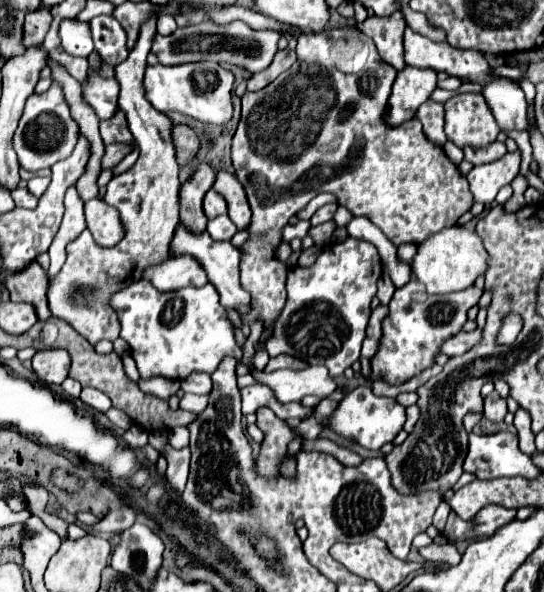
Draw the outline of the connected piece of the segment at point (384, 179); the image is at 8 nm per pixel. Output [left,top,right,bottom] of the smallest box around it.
[232,31,474,325]

